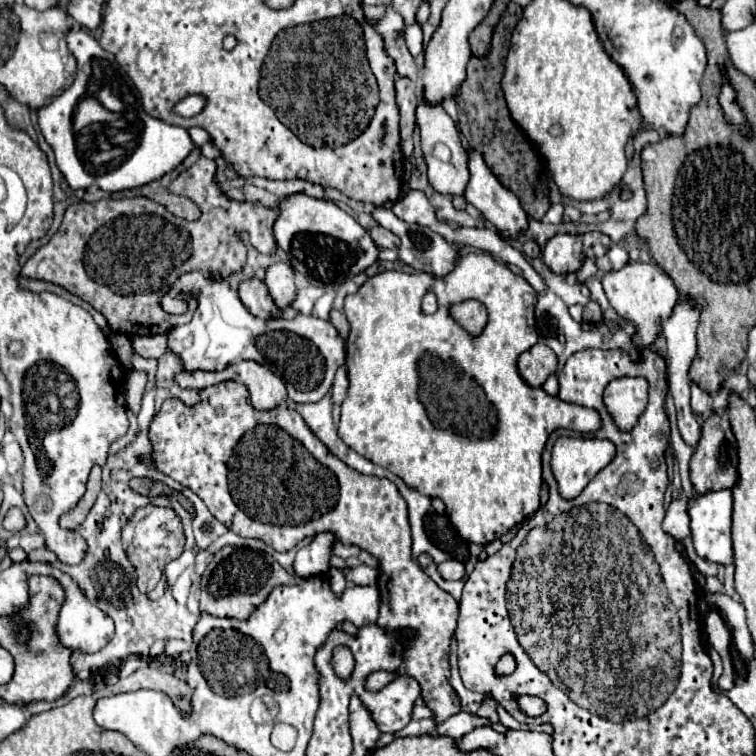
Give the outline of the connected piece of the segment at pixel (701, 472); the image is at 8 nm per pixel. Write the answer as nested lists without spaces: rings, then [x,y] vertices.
[[[724,413],[710,415],[702,425],[702,437],[690,461],[690,479],[694,491],[698,495],[704,495],[704,491],[720,491],[720,489],[736,487],[736,479],[738,479],[736,467],[738,467],[738,447],[734,433],[730,429],[730,421]]]

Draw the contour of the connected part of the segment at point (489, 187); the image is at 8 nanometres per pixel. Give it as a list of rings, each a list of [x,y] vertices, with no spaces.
[[[476,151],[470,153],[468,167],[470,167],[470,183],[468,183],[466,193],[464,193],[466,201],[472,203],[472,205],[484,215],[484,219],[490,221],[490,223],[496,227],[496,231],[498,231],[498,235],[500,235],[502,239],[514,239],[514,237],[522,235],[524,229],[528,227],[528,215],[526,215],[524,209],[520,207],[518,197],[516,197],[512,191],[508,191],[508,189],[492,175],[492,171],[488,169],[488,165],[486,165],[486,161],[482,159],[480,153],[476,153]]]

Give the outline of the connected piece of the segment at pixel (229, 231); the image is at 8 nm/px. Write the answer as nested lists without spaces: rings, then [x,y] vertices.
[[[200,157],[168,185],[170,193],[184,195],[200,207],[202,215],[192,223],[174,217],[148,197],[70,205],[58,233],[24,263],[20,275],[64,287],[100,311],[118,333],[138,333],[142,327],[134,327],[136,323],[166,327],[160,329],[162,333],[174,325],[188,323],[190,313],[172,317],[160,307],[160,297],[180,273],[200,269],[206,275],[224,277],[240,271],[246,257],[244,243],[238,239],[240,231],[250,235],[252,247],[260,249],[262,255],[276,253],[272,225],[278,211],[258,201],[234,201],[226,197],[214,175],[216,161]]]

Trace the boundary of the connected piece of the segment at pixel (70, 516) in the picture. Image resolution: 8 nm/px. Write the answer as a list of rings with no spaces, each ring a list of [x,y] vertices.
[[[100,465],[92,467],[86,493],[80,497],[80,501],[76,503],[76,507],[72,507],[68,513],[64,513],[60,517],[60,527],[64,527],[64,529],[76,529],[84,521],[84,517],[88,515],[88,511],[92,509],[92,505],[94,505],[94,501],[96,501],[96,497],[100,493],[100,483],[102,483],[100,475],[102,475],[102,467]]]

